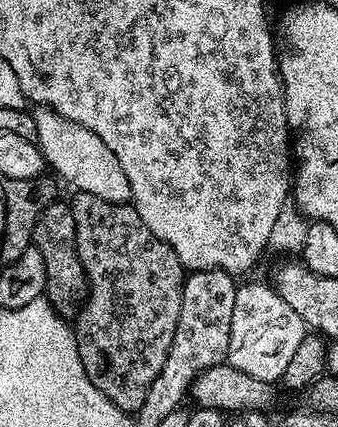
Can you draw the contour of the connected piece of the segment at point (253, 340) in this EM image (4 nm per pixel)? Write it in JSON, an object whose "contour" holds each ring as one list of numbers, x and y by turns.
{"contour":[[243,282,238,285,226,361,251,378,275,384,282,379,296,349,307,335,307,329,299,314,279,297,277,290,265,284]]}

